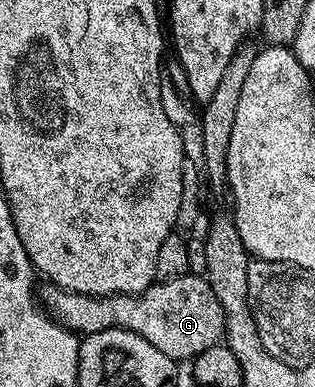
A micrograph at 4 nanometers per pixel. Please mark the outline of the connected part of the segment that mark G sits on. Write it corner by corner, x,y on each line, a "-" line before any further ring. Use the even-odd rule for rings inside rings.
185,276
157,280
135,296
88,296
61,288
58,284
42,283
39,303
57,323
70,332
100,334
103,330
122,328
126,334
151,342
155,350
163,350
167,358
178,362
192,361
203,350
222,343
225,334
223,306
215,298
215,290
204,276

